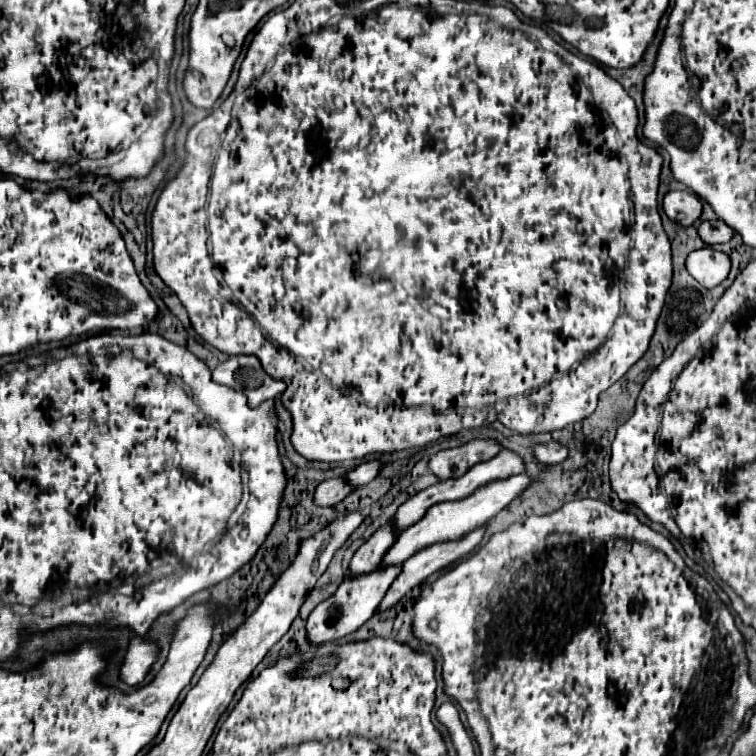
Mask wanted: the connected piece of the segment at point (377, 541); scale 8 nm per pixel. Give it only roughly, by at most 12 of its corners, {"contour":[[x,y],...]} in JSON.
{"contour":[[391,526],[379,528],[353,554],[349,576],[377,570],[395,542]]}

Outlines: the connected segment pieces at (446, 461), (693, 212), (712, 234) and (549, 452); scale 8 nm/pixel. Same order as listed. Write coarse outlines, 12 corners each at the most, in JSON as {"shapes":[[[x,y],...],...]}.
{"shapes":[[[473,440],[439,450],[429,470],[439,478],[459,478],[471,466],[499,452],[495,440]],[[671,190],[663,210],[681,226],[701,216],[695,194]],[[699,220],[695,224],[705,244],[723,244],[733,230],[723,222]],[[551,440],[535,446],[541,464],[557,464],[567,458],[567,448]]]}

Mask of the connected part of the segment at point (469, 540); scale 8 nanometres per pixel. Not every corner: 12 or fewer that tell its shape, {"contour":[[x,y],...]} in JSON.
{"contour":[[485,526],[459,542],[419,550],[401,564],[377,612],[393,608],[413,586],[461,560]]}

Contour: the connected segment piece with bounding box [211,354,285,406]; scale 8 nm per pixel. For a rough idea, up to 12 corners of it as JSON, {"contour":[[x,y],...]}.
{"contour":[[229,356],[211,378],[241,390],[249,406],[277,398],[285,382],[255,356]]}

